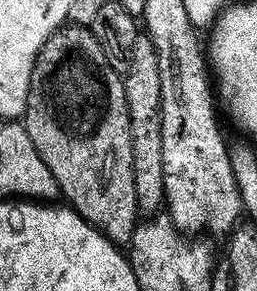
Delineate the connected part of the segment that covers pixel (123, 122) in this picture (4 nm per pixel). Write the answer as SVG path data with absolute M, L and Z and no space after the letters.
M66 23L50 35L47 43L43 43L43 47L35 59L31 87L29 88L23 114L23 124L27 135L31 135L31 143L35 143L35 151L39 151L43 163L47 163L47 167L51 167L51 175L55 175L55 183L60 196L62 198L65 196L69 200L66 202L74 211L86 223L94 225L114 245L118 247L128 246L129 240L133 238L133 232L135 232L139 224L139 210L135 199L135 175L131 167L131 119L127 115L127 95L125 94L125 83L122 74L116 73L111 67L111 63L107 63L107 55L103 51L103 47L99 47L99 43L93 37L92 28Z

